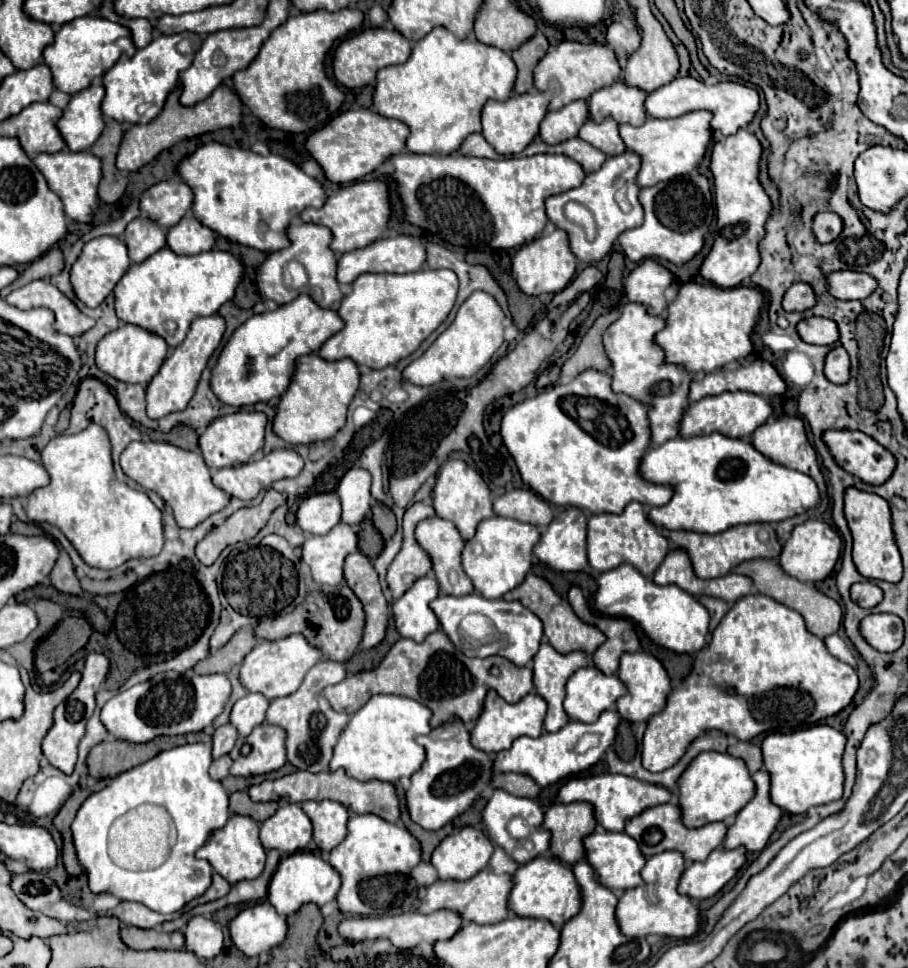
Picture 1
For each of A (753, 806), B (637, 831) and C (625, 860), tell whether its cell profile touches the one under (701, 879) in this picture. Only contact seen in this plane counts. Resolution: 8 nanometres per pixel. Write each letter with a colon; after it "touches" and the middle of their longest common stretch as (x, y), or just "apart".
A: touches (736, 848)
B: touches (706, 858)
C: apart

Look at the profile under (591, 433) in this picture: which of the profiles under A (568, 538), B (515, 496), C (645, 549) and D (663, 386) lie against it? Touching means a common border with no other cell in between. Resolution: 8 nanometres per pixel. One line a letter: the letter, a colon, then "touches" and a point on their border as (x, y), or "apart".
A: touches (577, 507)
B: touches (539, 495)
C: touches (621, 511)
D: touches (638, 401)

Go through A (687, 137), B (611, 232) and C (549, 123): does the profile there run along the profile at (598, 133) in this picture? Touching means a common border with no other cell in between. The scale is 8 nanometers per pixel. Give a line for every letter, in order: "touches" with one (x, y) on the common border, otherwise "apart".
A: touches (621, 137)
B: touches (617, 153)
C: touches (580, 126)

